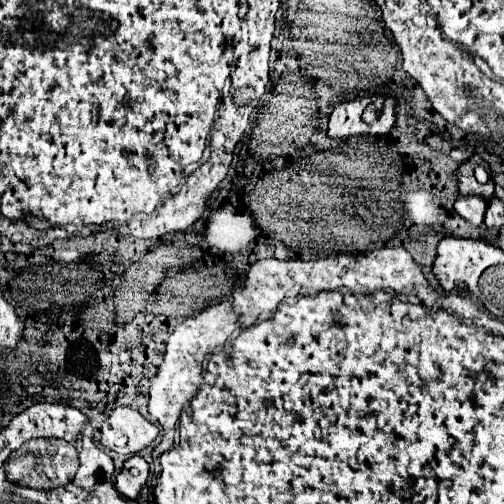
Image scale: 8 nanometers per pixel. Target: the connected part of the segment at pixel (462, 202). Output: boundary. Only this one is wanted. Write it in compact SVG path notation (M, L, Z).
M459 195L455 201L455 211L469 223L473 225L483 225L485 211L487 211L487 201L481 197L463 197Z

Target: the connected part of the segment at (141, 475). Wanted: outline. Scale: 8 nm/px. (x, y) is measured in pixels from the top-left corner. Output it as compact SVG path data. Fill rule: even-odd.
M135 455L123 463L123 469L121 469L121 473L117 475L115 487L117 487L117 491L119 491L121 495L125 495L127 499L137 499L139 493L141 493L141 487L143 487L145 481L147 481L147 475L149 475L149 465L147 465L147 461Z

